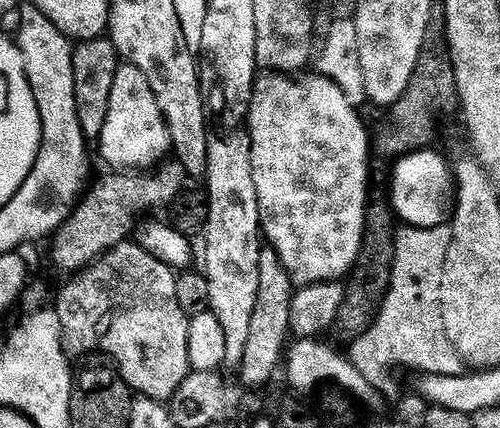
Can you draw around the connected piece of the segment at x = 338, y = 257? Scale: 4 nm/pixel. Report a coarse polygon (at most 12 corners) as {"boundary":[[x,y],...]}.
{"boundary":[[317,72],[255,81],[260,230],[298,288],[345,279],[372,138]]}

